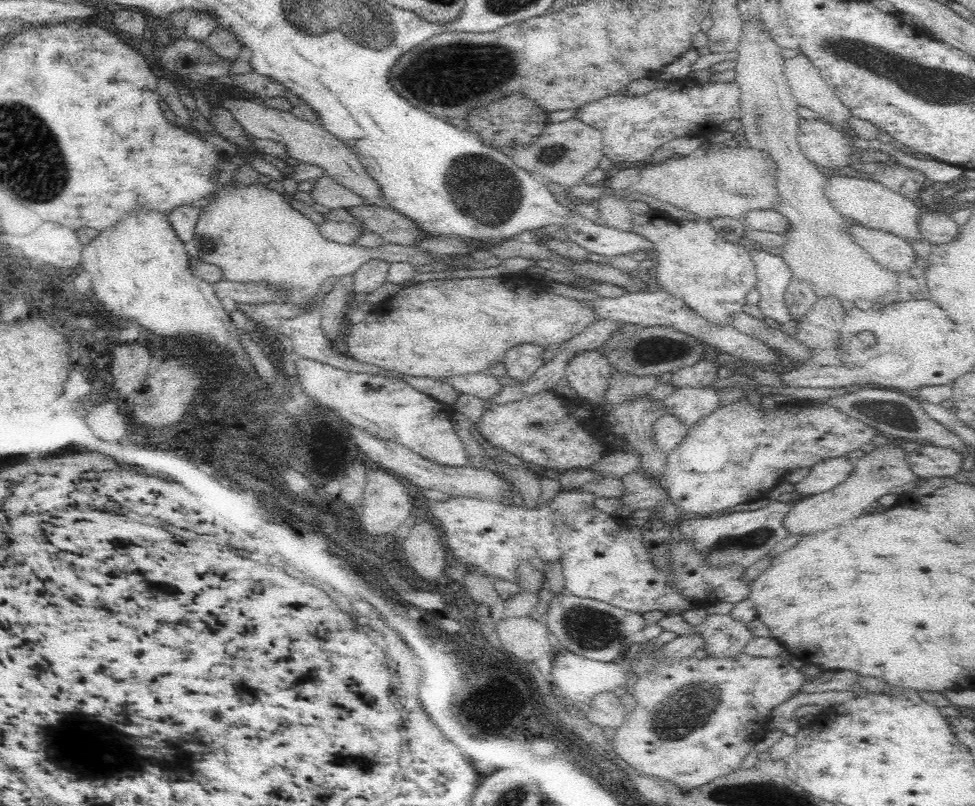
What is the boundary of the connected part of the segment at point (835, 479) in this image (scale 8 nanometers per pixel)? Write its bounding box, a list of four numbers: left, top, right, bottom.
[794,455,854,494]

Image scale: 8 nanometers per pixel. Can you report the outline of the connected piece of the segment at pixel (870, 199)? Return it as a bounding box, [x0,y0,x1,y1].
[824,175,924,242]

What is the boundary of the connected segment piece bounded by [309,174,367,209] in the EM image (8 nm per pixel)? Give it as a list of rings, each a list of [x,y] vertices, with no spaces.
[[[326,174],[315,180],[315,185],[309,192],[316,203],[330,209],[350,209],[352,206],[367,204],[365,198],[344,188],[339,182]]]

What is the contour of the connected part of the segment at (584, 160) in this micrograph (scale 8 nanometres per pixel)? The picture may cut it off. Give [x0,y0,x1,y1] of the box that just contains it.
[509,118,604,189]

